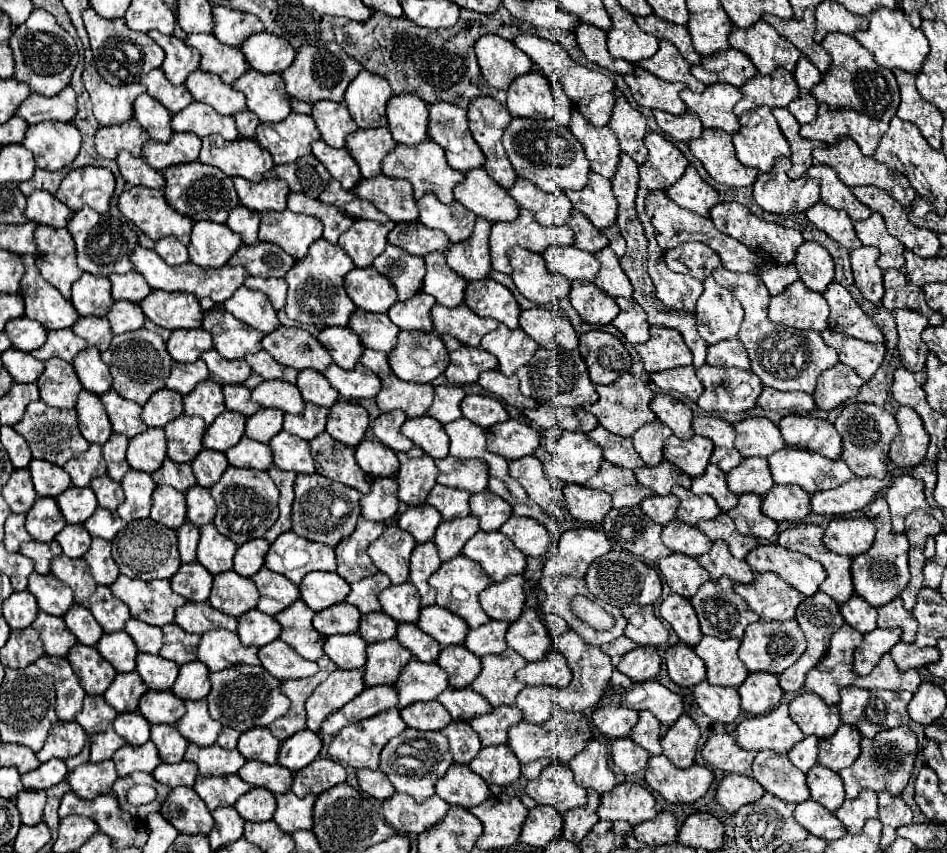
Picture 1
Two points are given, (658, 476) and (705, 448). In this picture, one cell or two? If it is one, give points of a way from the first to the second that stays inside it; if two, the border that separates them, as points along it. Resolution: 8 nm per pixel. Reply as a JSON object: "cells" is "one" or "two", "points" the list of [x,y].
{"cells":"two","points":[[663,459],[676,464],[678,468],[682,469],[682,472],[685,472],[692,478]]}

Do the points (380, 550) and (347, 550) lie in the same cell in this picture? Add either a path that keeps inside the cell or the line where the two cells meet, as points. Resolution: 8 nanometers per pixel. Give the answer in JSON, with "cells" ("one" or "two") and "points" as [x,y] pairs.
{"cells":"two","points":[[379,571],[374,566],[374,561],[368,556],[367,551],[372,542],[380,539],[382,532],[386,529],[386,525]]}

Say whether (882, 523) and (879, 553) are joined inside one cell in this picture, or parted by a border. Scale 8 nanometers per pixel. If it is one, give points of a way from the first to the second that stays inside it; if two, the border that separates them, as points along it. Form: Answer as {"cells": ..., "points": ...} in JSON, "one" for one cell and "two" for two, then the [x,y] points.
{"cells":"one","points":[[883,538]]}

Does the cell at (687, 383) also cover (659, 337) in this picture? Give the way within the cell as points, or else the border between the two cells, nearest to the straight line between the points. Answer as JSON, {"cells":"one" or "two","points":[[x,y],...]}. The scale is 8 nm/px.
{"cells":"two","points":[[651,375],[656,372],[661,372],[662,370],[669,370],[679,368],[682,366],[693,365]]}

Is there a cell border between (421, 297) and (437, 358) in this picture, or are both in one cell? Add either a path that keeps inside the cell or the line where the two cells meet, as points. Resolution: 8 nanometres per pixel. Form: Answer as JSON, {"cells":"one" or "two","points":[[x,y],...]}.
{"cells":"two","points":[[401,331],[420,331],[427,333],[433,332]]}

